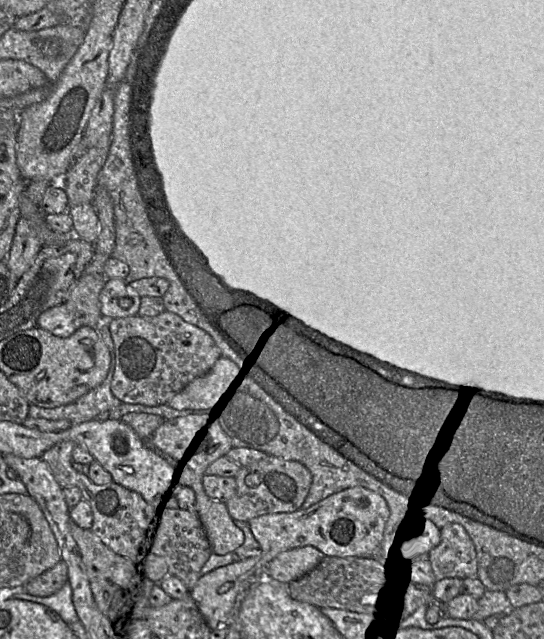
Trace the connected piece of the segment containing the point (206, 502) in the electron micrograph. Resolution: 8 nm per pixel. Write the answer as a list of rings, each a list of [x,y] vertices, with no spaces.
[[[210,498],[194,499],[194,510],[203,524],[214,554],[233,553],[244,543],[244,533],[229,514],[225,502]]]

